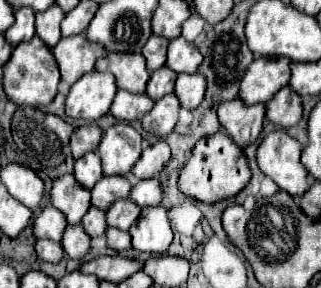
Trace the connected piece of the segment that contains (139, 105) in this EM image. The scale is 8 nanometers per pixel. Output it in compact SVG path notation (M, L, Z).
M118 91L110 107L110 113L122 121L134 121L134 119L142 119L142 115L148 113L152 107L154 101L146 93L132 95L130 91Z

